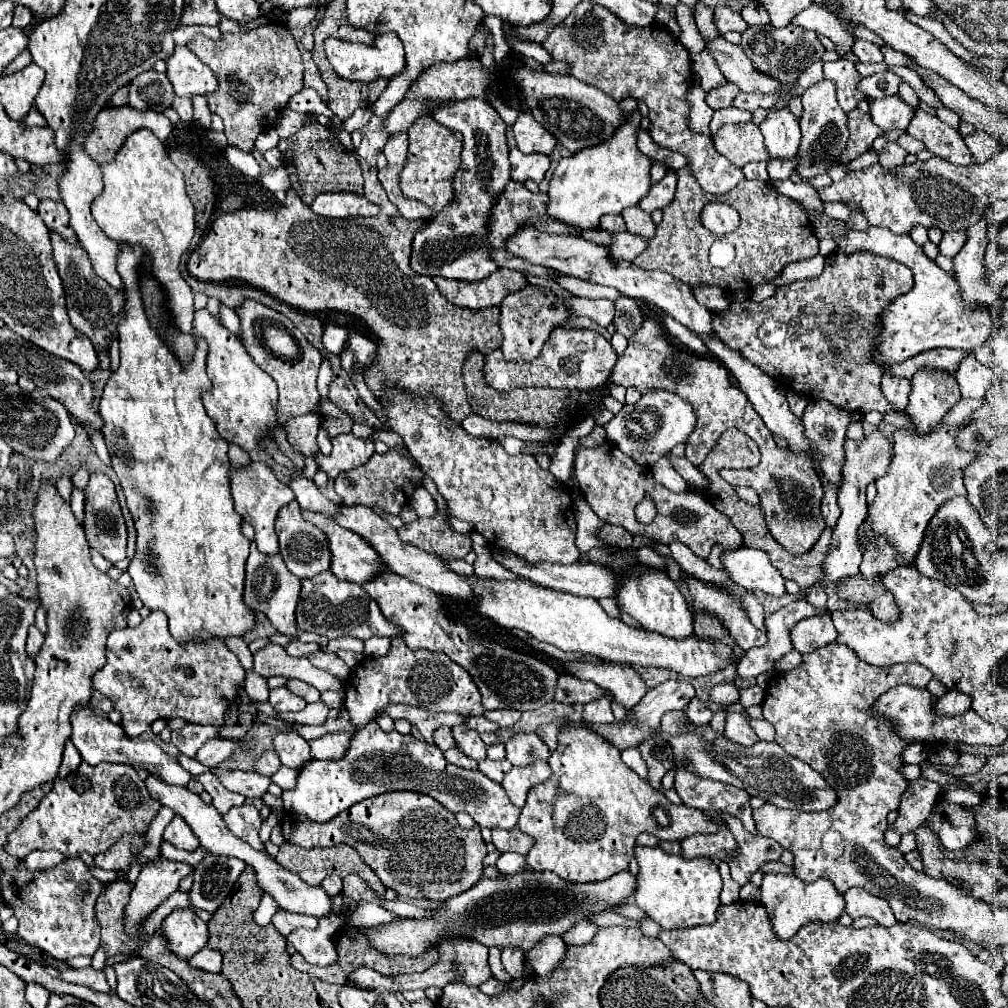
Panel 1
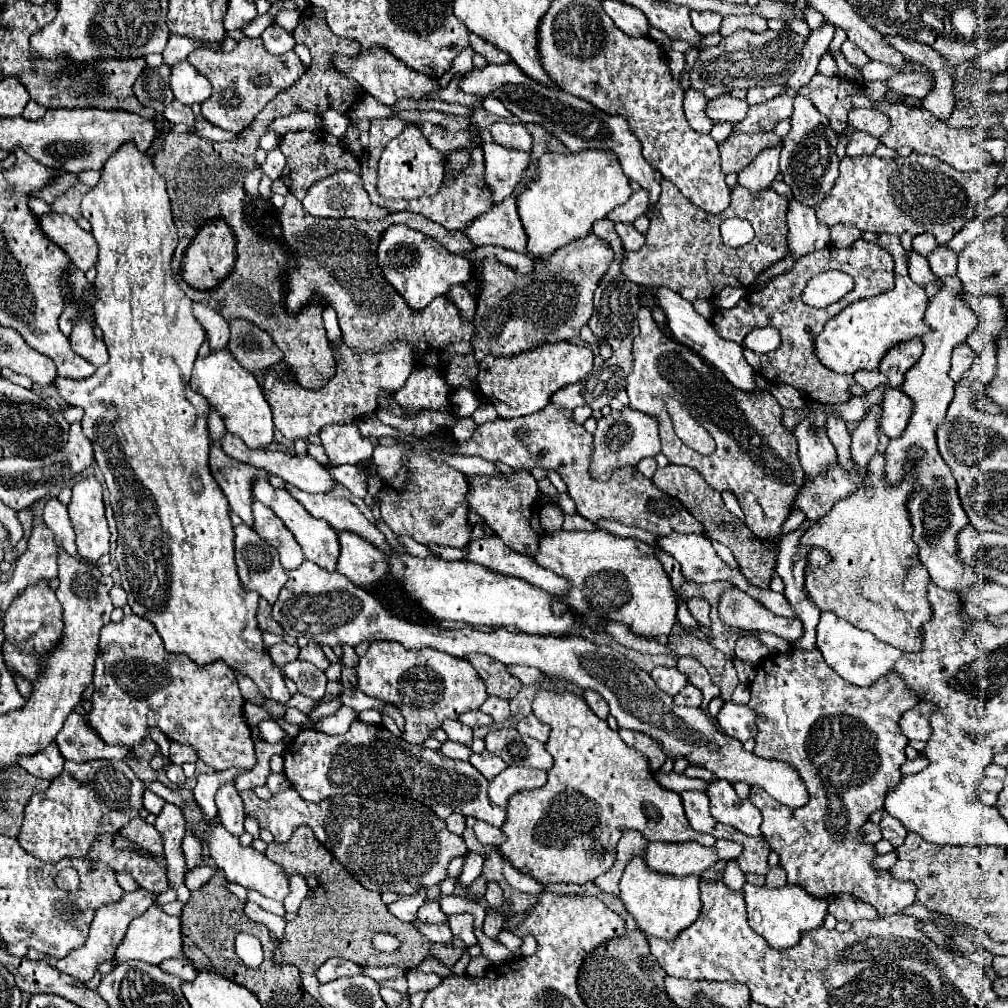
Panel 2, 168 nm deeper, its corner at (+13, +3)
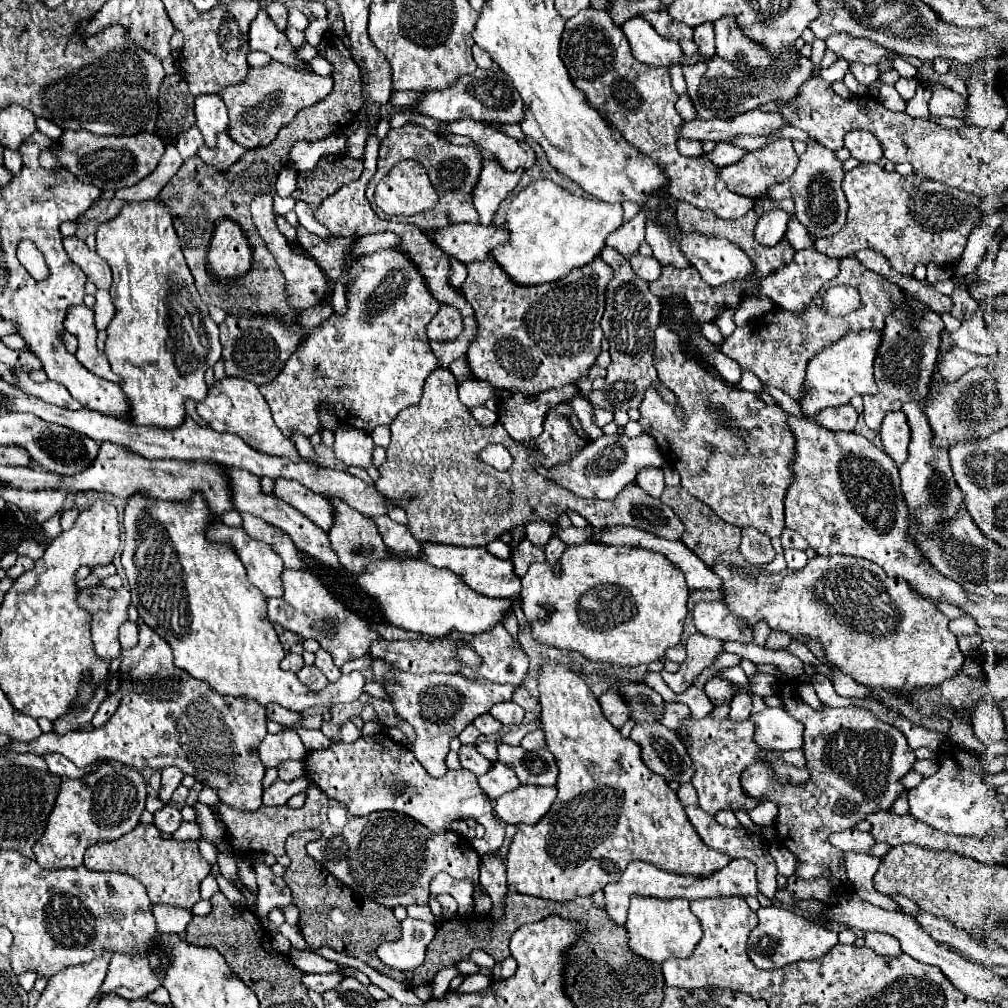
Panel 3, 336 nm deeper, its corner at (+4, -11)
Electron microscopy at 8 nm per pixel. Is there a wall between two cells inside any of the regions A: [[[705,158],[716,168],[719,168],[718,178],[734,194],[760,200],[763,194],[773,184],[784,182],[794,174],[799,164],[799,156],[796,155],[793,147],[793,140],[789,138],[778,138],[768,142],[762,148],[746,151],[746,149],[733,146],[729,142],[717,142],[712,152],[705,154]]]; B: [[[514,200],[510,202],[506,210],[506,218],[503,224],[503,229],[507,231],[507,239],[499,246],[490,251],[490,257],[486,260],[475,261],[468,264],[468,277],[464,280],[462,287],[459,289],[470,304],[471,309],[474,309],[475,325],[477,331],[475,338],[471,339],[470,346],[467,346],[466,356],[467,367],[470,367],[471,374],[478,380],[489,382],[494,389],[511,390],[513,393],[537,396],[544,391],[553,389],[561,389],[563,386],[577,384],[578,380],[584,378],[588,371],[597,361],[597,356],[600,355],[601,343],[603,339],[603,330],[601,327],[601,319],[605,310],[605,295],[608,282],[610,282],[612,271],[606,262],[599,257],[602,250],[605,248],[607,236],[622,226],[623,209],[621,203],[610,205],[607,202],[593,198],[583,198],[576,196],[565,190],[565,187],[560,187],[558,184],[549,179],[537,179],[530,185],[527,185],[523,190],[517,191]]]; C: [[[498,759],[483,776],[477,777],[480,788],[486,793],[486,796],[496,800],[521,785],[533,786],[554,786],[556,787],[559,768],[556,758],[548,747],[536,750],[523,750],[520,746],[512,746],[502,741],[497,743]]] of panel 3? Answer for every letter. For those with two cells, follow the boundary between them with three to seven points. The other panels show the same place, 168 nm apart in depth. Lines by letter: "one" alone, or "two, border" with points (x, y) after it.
A: two, border (747, 151), (741, 158), (719, 169)
B: two, border (490, 256), (513, 283), (524, 287), (564, 277), (570, 269), (580, 267), (598, 257)
C: two, border (496, 761), (506, 765), (521, 784)

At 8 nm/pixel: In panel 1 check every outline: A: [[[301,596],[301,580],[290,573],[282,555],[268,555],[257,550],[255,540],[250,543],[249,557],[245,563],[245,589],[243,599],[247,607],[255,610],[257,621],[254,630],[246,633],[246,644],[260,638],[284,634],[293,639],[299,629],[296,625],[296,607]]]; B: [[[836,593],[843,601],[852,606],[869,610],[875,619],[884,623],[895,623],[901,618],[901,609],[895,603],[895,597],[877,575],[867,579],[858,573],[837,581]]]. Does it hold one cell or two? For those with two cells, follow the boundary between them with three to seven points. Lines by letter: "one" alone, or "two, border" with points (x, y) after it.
A: two, border (256, 613), (261, 611), (279, 633)
B: one

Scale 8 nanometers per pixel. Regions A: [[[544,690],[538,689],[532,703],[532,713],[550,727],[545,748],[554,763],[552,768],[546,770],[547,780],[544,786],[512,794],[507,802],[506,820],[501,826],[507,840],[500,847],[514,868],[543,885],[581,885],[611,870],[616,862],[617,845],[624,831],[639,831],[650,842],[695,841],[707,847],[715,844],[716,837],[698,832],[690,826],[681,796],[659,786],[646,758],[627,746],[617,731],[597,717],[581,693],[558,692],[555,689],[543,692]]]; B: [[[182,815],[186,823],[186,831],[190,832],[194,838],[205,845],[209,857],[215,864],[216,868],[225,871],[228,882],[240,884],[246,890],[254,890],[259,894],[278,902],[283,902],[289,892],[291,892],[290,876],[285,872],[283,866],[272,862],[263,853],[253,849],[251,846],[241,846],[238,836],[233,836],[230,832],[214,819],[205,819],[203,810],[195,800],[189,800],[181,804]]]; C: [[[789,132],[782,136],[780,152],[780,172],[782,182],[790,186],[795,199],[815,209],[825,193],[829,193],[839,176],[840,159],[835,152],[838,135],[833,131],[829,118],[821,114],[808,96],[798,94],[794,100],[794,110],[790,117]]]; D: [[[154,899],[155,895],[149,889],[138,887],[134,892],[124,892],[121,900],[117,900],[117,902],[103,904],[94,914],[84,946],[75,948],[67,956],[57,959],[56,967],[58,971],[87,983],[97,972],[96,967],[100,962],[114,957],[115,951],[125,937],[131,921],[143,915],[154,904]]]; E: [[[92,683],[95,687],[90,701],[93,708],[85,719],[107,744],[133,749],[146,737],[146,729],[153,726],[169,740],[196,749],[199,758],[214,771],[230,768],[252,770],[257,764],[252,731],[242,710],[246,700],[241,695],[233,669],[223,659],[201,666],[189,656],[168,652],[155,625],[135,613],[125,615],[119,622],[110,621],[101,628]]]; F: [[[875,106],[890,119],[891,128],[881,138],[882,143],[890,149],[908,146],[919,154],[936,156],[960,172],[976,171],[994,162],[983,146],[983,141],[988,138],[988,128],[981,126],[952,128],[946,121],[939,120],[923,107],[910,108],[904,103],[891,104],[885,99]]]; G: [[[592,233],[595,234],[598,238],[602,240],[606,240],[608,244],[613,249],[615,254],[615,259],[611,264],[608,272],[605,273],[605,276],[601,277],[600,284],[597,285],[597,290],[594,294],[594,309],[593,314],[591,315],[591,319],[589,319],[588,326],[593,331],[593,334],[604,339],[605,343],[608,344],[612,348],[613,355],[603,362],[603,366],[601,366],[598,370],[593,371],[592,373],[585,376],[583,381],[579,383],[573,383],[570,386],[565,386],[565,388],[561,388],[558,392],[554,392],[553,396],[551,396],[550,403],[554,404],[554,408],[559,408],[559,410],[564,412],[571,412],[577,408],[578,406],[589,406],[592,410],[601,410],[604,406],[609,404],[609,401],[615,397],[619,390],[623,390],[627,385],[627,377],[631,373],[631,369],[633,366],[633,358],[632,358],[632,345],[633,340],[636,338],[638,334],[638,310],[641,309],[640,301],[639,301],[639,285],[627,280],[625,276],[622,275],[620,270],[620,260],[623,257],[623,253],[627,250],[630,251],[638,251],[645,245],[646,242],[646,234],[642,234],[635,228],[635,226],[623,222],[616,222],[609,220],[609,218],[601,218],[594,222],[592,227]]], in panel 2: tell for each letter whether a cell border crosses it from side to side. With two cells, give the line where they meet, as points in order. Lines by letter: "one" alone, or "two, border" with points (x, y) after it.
A: one
B: one
C: one
D: one
E: one
F: one
G: two, border (615, 223), (614, 229), (626, 250)

